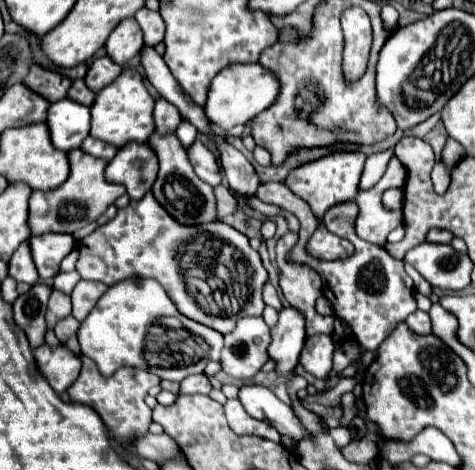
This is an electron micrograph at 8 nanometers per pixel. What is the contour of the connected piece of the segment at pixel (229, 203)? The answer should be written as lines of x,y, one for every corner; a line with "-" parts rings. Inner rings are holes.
217,186
215,194
217,194
217,214
219,214
219,218
225,218
225,216
237,212
235,198
231,196
231,192
225,186

